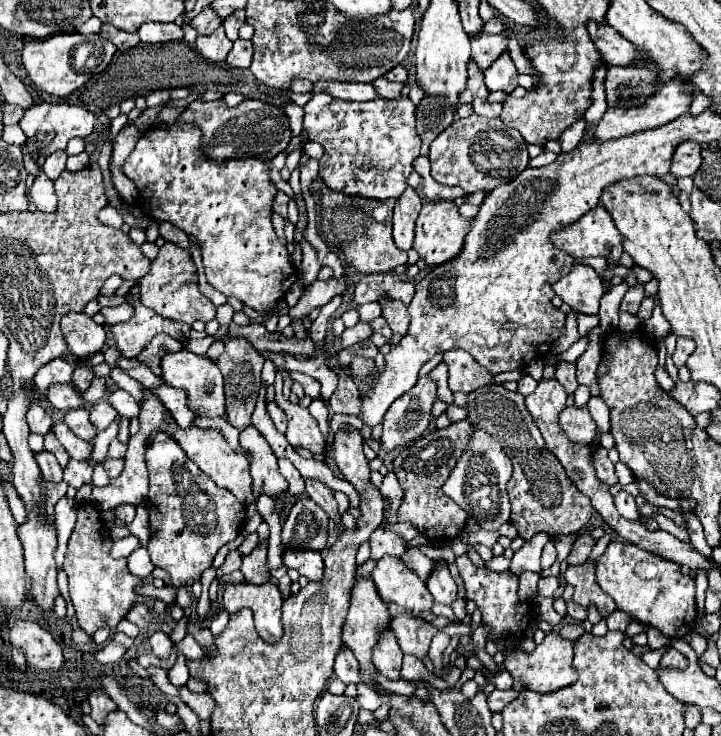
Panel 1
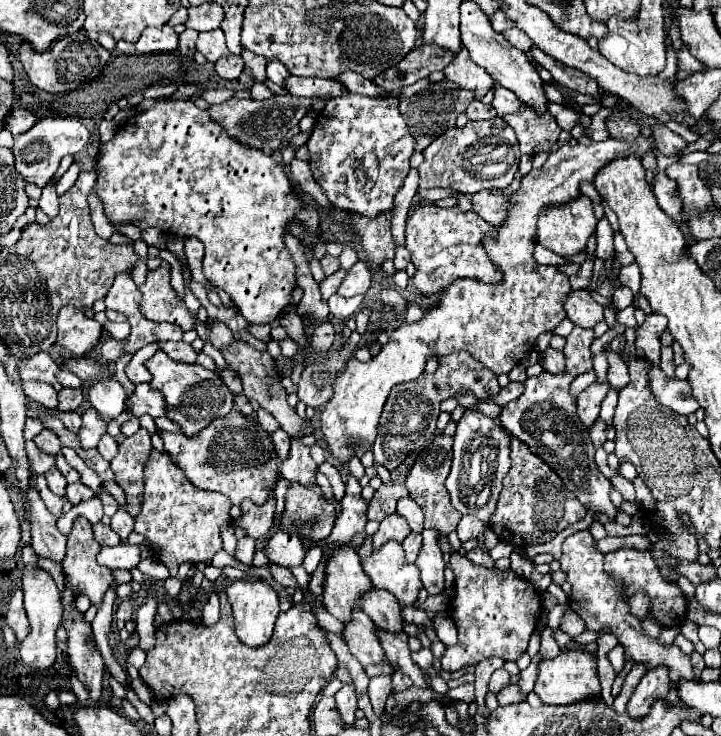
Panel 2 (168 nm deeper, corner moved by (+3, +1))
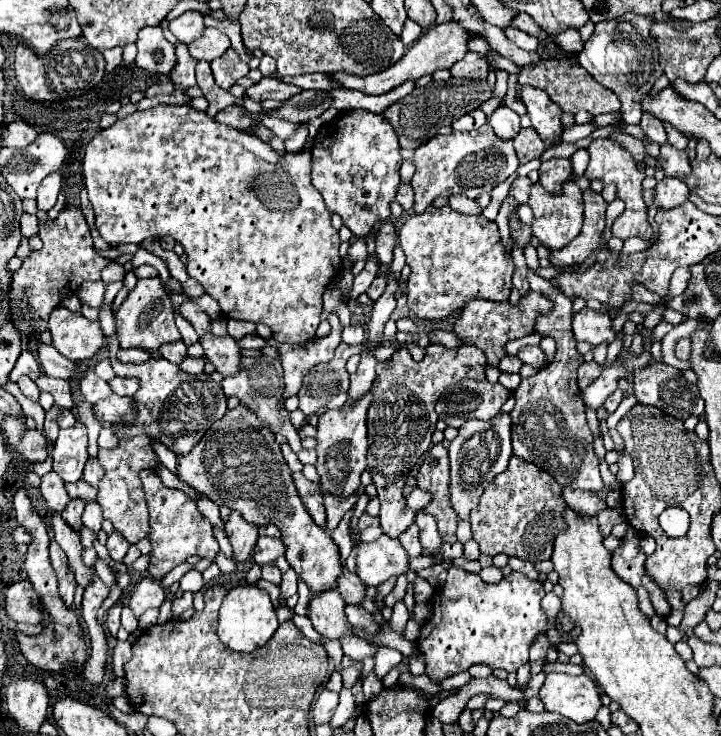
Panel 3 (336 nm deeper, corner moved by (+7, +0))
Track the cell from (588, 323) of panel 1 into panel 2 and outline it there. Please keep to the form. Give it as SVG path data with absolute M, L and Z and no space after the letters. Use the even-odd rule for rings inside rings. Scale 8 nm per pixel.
M575 326L573 332L567 336L567 344L563 350L567 358L565 372L563 374L541 372L539 376L527 378L525 392L503 408L499 420L501 426L513 436L517 436L521 442L525 442L531 448L531 452L543 456L543 460L561 476L561 480L577 496L577 500L581 500L587 508L607 514L609 520L615 520L615 506L609 500L611 482L599 472L593 460L595 448L591 444L587 428L575 416L575 398L569 394L569 384L573 382L573 378L593 368L589 354L591 342L593 342L593 330Z

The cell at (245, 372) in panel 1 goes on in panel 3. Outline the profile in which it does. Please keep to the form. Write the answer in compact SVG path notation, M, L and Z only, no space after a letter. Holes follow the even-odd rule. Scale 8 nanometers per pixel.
M185 301L185 303L179 305L177 311L179 311L181 315L185 315L185 319L187 319L187 321L193 325L193 329L197 331L197 335L203 335L205 331L211 329L211 325L209 325L209 315L203 313L203 311L197 307L197 303Z

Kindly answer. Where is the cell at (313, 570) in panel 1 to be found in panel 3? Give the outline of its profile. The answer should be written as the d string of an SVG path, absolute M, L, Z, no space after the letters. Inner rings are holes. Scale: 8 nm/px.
M261 535L255 545L255 551L253 551L253 561L257 565L267 565L267 563L273 563L279 555L285 555L283 541Z

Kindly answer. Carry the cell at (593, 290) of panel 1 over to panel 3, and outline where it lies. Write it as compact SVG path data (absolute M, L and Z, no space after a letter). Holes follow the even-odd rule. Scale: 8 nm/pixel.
M581 309L573 317L573 333L577 341L587 341L593 347L601 343L609 345L615 339L615 331L611 329L611 317L591 309Z

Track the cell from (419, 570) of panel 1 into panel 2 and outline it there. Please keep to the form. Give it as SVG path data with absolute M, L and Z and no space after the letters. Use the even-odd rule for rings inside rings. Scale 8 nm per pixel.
M409 534L405 540L403 540L403 550L405 550L405 558L409 560L409 562L415 562L415 558L417 558L417 554L419 554L419 550L421 550L421 546L423 546L423 538L421 538L421 534Z

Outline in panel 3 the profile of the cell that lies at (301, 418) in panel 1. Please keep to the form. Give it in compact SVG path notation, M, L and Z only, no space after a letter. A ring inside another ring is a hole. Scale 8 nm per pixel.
M205 333L203 337L199 337L199 343L205 349L205 357L217 367L217 371L223 377L239 373L241 349L233 337L229 335L217 337L213 333Z

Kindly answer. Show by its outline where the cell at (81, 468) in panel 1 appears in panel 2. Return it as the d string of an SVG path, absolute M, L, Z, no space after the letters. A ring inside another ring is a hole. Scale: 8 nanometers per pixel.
M81 480L75 482L75 484L67 484L67 500L71 504L77 504L81 500L89 500L93 496L95 496L95 492L89 486L85 486Z

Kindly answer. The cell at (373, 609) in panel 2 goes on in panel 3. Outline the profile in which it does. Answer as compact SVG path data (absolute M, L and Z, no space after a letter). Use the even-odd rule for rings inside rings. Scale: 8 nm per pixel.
M347 569L343 571L343 575L337 581L337 589L343 595L343 599L347 603L353 603L353 605L359 605L361 599L365 597L365 585L363 585L363 581L359 581L359 577L353 575L353 573L349 573Z

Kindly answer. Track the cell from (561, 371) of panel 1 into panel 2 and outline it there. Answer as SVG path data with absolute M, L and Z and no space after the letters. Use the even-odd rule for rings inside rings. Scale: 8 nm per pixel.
M547 348L543 354L545 354L545 370L547 370L547 372L551 372L551 374L563 372L563 366L565 366L565 356L563 356L563 352L553 350L553 348Z

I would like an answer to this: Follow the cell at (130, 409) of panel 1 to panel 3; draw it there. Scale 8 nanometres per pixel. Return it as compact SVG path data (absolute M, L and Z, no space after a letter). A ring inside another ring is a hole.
M89 371L89 373L81 379L79 389L81 389L85 401L91 403L91 405L97 403L97 401L101 401L101 399L105 399L105 397L109 397L109 395L113 395L109 383L103 381L101 377L97 377L93 371Z

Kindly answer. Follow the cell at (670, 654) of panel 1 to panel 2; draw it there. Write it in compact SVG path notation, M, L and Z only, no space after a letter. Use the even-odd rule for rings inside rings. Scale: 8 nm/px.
M651 668L639 682L639 686L635 688L629 704L627 704L627 712L631 718L641 718L647 714L651 702L655 698L667 698L671 690L671 680L669 680L669 672L667 668Z

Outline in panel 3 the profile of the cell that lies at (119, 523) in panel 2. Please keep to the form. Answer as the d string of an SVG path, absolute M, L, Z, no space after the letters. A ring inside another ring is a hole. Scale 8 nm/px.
M113 531L113 535L109 535L107 539L107 551L109 551L109 557L117 563L123 563L123 557L129 549L129 543L119 535L119 531Z

